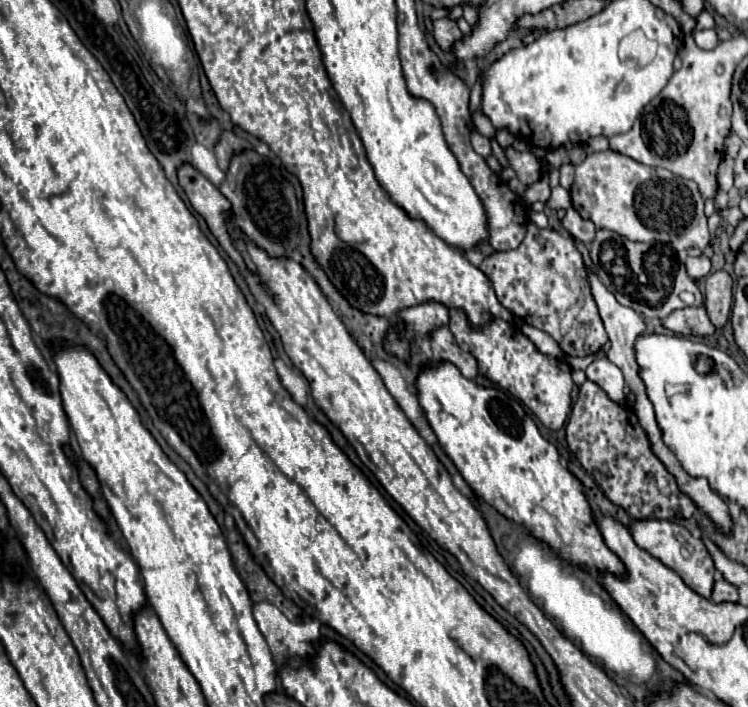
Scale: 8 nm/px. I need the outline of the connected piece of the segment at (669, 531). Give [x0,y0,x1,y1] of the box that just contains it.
[632,520,716,598]

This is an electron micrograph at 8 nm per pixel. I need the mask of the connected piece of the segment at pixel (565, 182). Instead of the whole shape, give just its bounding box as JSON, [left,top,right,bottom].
[560,164,574,190]

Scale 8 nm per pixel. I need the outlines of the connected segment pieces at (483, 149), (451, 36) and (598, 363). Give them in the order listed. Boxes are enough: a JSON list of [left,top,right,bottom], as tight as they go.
[[472,132,492,158],[434,18,464,52],[586,356,626,408]]

